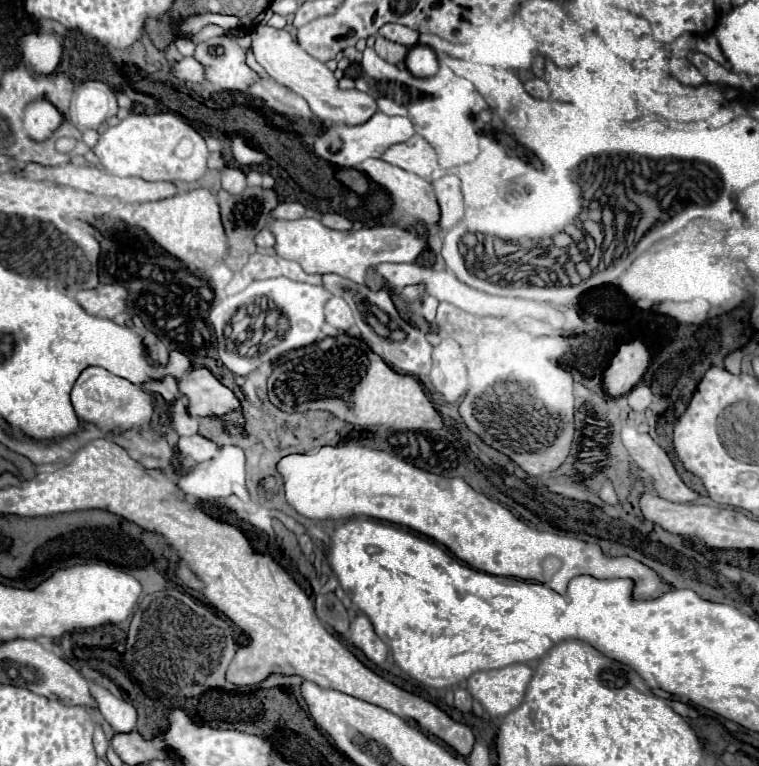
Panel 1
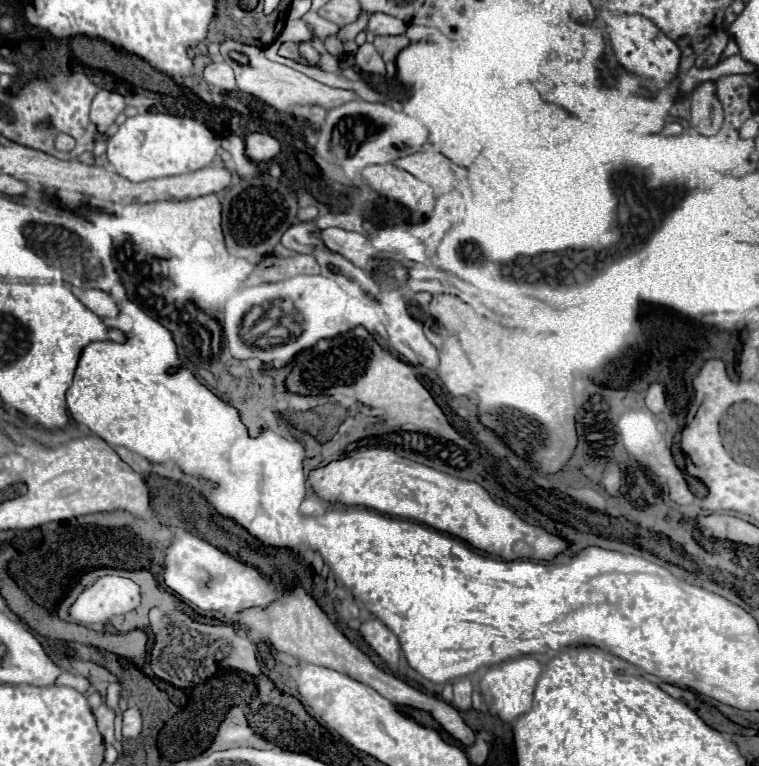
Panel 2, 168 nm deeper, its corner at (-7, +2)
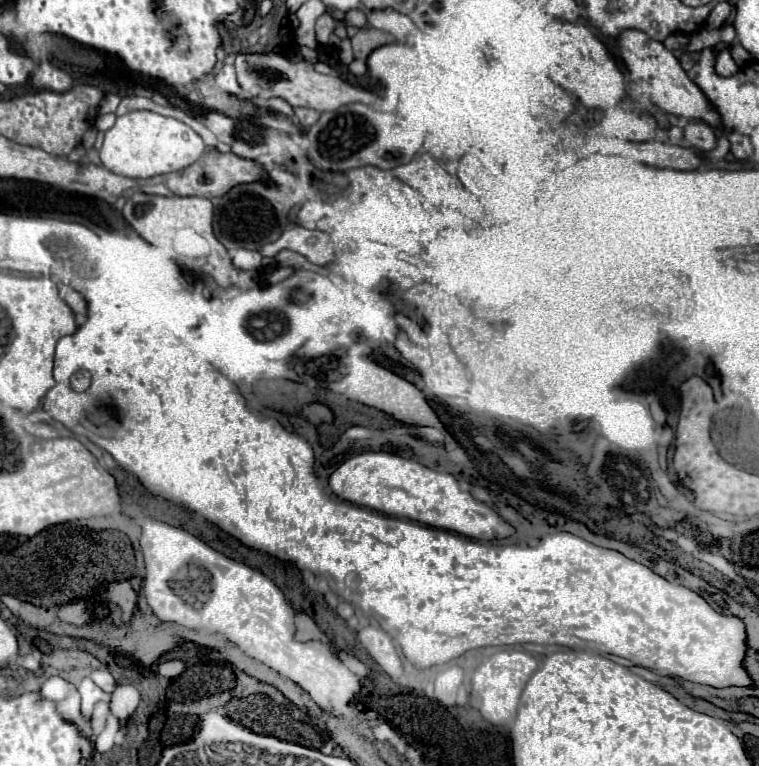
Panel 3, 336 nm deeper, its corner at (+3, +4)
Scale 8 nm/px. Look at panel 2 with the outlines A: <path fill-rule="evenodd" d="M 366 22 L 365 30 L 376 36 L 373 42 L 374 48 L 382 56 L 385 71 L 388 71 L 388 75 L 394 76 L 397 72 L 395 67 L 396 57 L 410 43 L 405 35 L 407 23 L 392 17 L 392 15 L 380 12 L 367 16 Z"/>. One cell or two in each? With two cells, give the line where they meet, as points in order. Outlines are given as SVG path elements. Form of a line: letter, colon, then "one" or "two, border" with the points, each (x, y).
A: two, border (404, 34), (390, 35), (376, 36)

